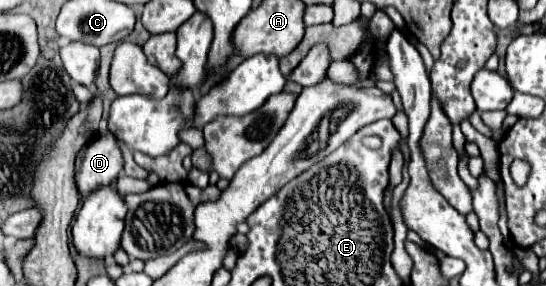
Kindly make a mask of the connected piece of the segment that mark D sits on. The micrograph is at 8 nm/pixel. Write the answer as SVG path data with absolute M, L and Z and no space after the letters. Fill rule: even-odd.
M112 133L98 135L76 157L74 181L82 201L100 187L112 185L124 167L118 141Z

